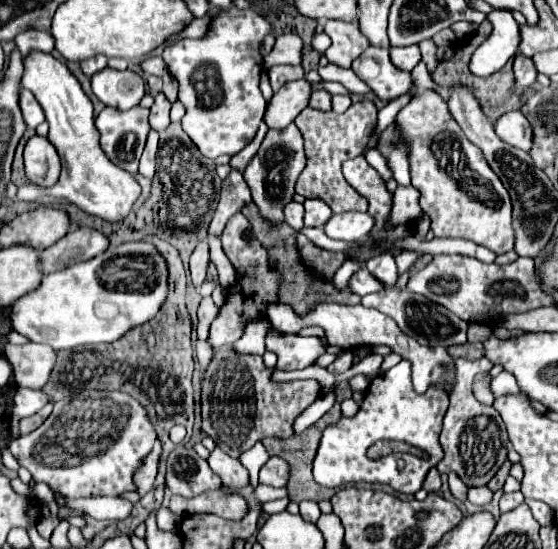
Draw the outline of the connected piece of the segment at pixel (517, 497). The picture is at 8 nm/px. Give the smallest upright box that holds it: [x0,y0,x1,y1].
[501,491,525,513]

